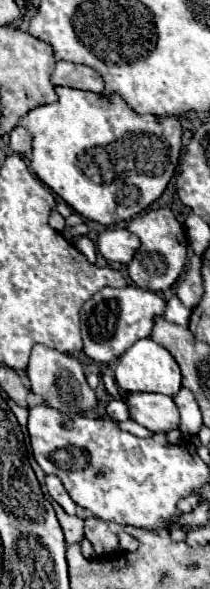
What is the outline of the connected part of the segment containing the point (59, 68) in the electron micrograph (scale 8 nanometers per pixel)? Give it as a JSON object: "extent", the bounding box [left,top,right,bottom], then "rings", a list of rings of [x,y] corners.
{"extent":[51,61,103,93],"rings":[[[57,61],[55,63],[51,83],[61,85],[61,87],[85,89],[85,91],[93,91],[93,93],[103,91],[103,79],[95,69],[91,69],[87,65],[75,65],[71,61]]]}

